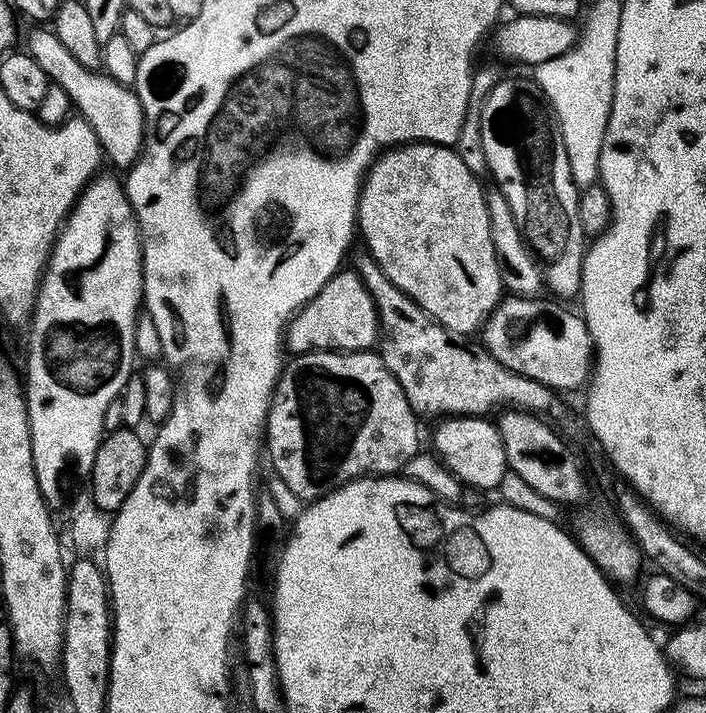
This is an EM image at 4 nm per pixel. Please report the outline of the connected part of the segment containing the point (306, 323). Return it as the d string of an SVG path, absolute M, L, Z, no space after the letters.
M350 268L336 272L310 303L292 317L285 329L285 347L291 355L314 351L367 351L378 339L379 324L373 298L360 276Z

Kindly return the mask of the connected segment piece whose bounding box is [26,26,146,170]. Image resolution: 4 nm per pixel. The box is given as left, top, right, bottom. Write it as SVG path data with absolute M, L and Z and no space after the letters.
M44 26L33 28L36 29L28 36L28 47L26 47L28 55L32 56L34 62L45 71L51 83L62 86L62 90L66 90L79 119L85 120L94 130L107 163L109 160L110 163L117 164L121 170L131 168L144 150L146 135L144 107L136 97L135 91L129 85L120 84L103 71L84 68L78 59L62 46L62 42L52 30Z

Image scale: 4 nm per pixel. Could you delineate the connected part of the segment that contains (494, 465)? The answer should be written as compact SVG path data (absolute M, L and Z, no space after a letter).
M454 416L439 421L432 436L435 455L461 484L472 488L499 489L502 478L508 473L506 450L502 446L500 429L491 419L479 416Z

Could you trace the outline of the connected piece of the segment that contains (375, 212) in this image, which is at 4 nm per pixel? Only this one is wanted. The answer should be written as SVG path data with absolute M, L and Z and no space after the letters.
M413 142L381 152L373 160L367 176L364 177L360 185L360 200L356 203L356 219L359 235L364 235L363 247L367 248L369 256L378 262L378 266L386 274L386 278L390 278L390 282L394 282L394 286L398 286L398 290L402 290L407 296L414 298L414 302L418 302L418 306L422 306L422 310L426 310L426 314L430 314L430 318L438 321L447 332L455 332L461 338L468 338L471 337L471 332L479 333L483 329L488 316L502 299L502 265L496 258L494 242L490 238L486 188L480 185L480 180L472 173L471 166L455 152L456 150L455 147L446 144Z

